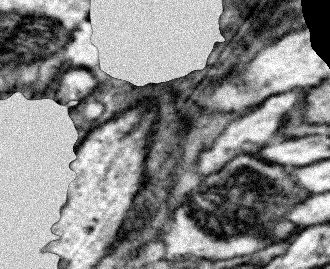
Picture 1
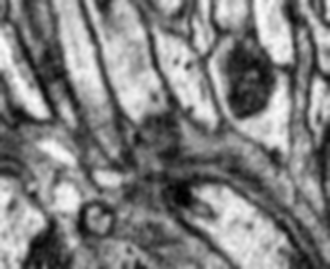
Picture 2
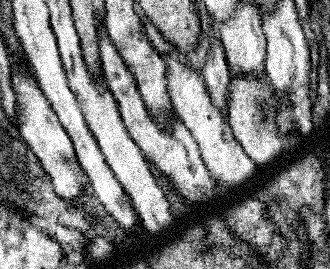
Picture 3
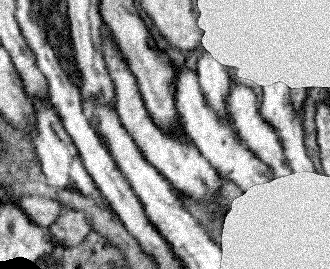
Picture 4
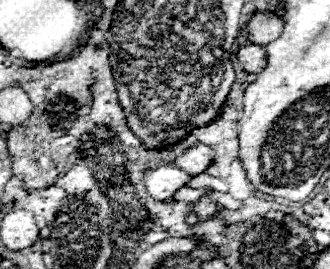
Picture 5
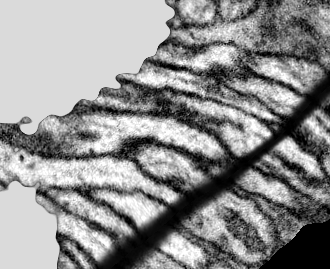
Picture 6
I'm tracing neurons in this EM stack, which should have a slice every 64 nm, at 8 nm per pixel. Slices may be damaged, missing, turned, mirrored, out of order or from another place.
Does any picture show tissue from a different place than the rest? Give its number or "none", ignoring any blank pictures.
5

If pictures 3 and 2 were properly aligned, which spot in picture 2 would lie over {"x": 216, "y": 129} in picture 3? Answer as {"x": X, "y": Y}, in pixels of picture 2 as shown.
{"x": 201, "y": 101}

